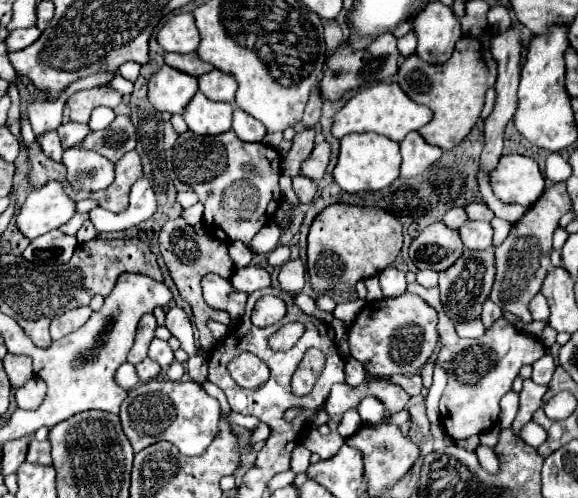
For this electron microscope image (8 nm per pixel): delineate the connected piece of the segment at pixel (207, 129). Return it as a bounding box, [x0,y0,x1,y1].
[182,91,234,135]

